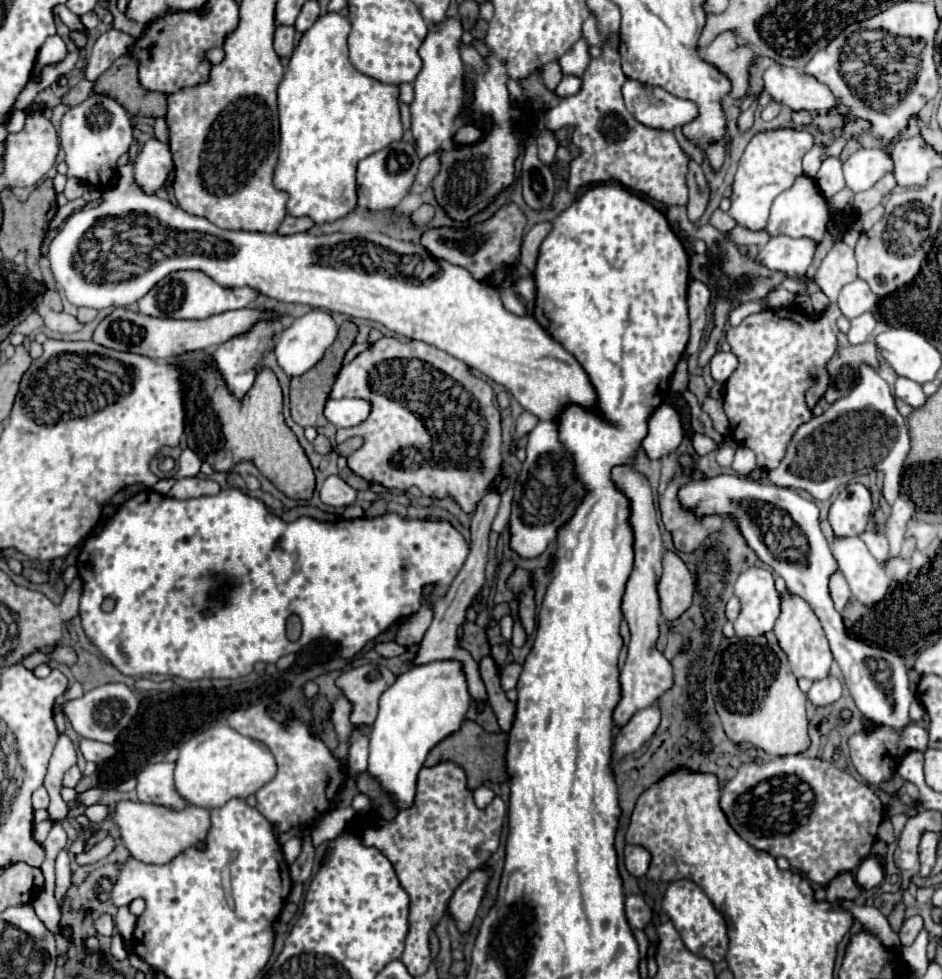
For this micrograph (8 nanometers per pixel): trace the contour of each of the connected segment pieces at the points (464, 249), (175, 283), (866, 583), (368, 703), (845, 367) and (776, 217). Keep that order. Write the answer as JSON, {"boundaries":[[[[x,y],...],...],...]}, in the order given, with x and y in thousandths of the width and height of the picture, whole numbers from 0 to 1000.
{"boundaries":[[[[540,206],[532,210],[519,225],[502,231],[489,231],[489,233],[455,233],[447,239],[447,251],[462,264],[475,266],[479,270],[487,270],[494,276],[502,280],[504,286],[515,288],[519,282],[523,282],[528,276],[536,276],[538,272],[547,272],[553,255],[553,245],[557,239],[559,221],[557,217]]],[[[190,276],[167,288],[145,311],[148,319],[167,325],[220,325],[239,317],[252,317],[264,313],[273,304],[269,294],[239,294],[222,284],[213,276]]],[[[908,550],[884,552],[884,568],[897,586],[906,611],[914,617],[925,619],[935,615],[946,599],[946,588],[935,580],[935,576],[925,568],[918,554]]],[[[385,678],[362,686],[358,701],[373,719],[373,740],[394,742],[400,731],[402,711],[419,697],[419,688],[402,678]]],[[[891,339],[889,347],[891,347],[889,362],[880,370],[880,382],[882,382],[882,390],[884,390],[884,394],[876,402],[876,409],[880,413],[889,411],[891,407],[897,407],[903,400],[906,392],[912,386],[914,372],[923,372],[925,376],[933,376],[929,349],[918,349],[918,351],[906,353],[899,349],[899,343],[895,339]]],[[[850,180],[850,182],[846,182],[846,186],[838,194],[829,196],[823,202],[812,235],[818,241],[827,241],[827,239],[833,239],[833,241],[840,241],[840,243],[859,241],[859,243],[865,243],[869,247],[872,239],[876,237],[876,227],[880,227],[878,204],[874,202],[874,198],[867,194],[865,186],[859,180]]]]}

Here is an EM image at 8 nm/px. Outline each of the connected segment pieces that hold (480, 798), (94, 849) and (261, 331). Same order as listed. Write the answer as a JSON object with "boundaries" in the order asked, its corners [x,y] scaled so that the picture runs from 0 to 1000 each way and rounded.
{"boundaries":[[[[508,803],[502,811],[504,811],[504,821],[506,821],[508,825],[515,825],[515,823],[521,821],[521,817],[525,815],[525,809],[519,807],[517,803]]],[[[111,856],[107,862],[97,864],[97,866],[90,868],[88,872],[84,872],[82,878],[84,878],[86,883],[97,883],[97,880],[103,880],[103,878],[114,876],[120,868],[122,868],[122,858],[120,858],[120,856]]],[[[290,327],[290,329],[275,329],[271,331],[260,343],[254,343],[254,345],[247,345],[239,351],[235,351],[228,360],[226,360],[226,366],[228,366],[228,374],[232,378],[232,382],[239,386],[243,398],[252,404],[252,407],[258,407],[262,402],[262,398],[269,394],[269,388],[271,388],[271,382],[273,382],[273,374],[275,374],[275,366],[279,362],[279,358],[288,355],[292,349],[290,349],[290,343],[294,339],[298,339],[298,329],[296,327]]]]}

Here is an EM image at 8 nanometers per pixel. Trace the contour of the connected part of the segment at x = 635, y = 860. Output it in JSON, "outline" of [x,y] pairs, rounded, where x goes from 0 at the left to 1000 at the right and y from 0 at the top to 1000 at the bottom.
{"outline":[[[663,864],[663,887],[670,895],[674,897],[683,897],[687,887],[689,887],[689,880],[691,880],[691,874],[685,866],[680,864]]]}

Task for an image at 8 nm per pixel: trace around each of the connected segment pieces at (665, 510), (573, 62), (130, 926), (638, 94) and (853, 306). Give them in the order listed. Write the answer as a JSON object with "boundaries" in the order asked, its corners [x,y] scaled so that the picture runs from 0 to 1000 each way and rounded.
{"boundaries":[[[[721,486],[710,492],[708,501],[700,509],[700,519],[704,535],[712,543],[714,558],[723,564],[738,564],[751,547],[768,539],[768,531],[763,527],[740,531],[734,523],[727,523],[719,513],[719,501],[725,492],[727,486]]],[[[615,41],[610,47],[606,47],[596,59],[593,67],[598,78],[617,78],[621,74],[621,67],[625,65],[625,53],[621,41]]],[[[128,925],[126,934],[124,934],[124,946],[126,946],[126,952],[131,954],[131,958],[137,958],[137,962],[141,958],[143,944],[145,944],[145,936],[141,936],[137,932],[137,925]]],[[[666,82],[661,86],[661,102],[666,112],[685,129],[689,131],[702,131],[702,133],[714,133],[717,129],[727,129],[729,125],[734,125],[740,118],[740,106],[731,104],[731,102],[723,102],[714,96],[710,96],[704,90],[693,90],[693,88],[685,88],[676,82]]],[[[908,286],[893,294],[891,298],[891,315],[903,327],[918,319],[925,319],[931,311],[931,302],[923,296],[918,286]]]]}

